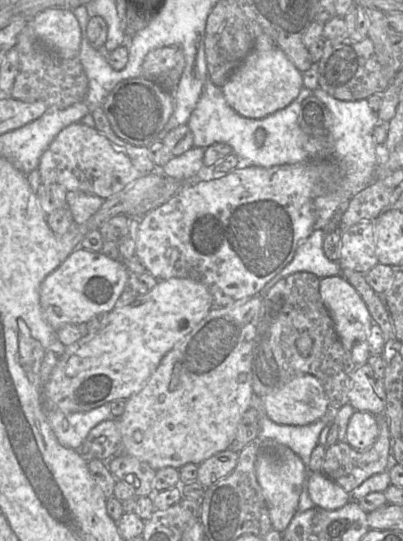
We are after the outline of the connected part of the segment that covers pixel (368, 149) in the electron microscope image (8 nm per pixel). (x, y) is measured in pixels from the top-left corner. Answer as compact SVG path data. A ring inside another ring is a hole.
M208 77L186 125L192 131L194 147L207 148L215 143L226 143L231 146L232 153L237 155L238 162L246 159L249 165L270 168L311 160L335 163L334 184L314 201L314 229L327 232L331 221L341 216L350 200L374 181L374 173L381 158L381 149L373 137L378 122L378 114L371 110L366 99L343 101L319 87L312 91L304 86L296 99L285 108L261 119L246 118L230 107L221 88ZM310 96L316 96L332 114L332 126L326 137L310 136L299 126L301 103Z

